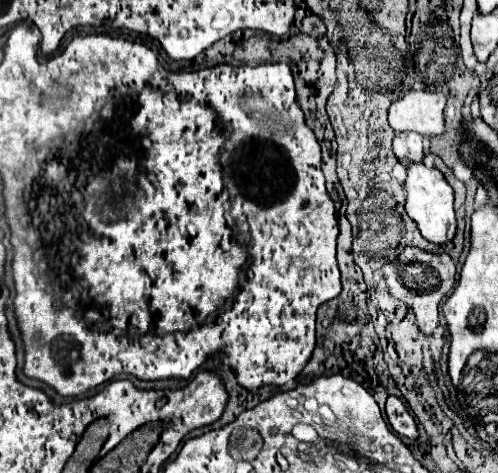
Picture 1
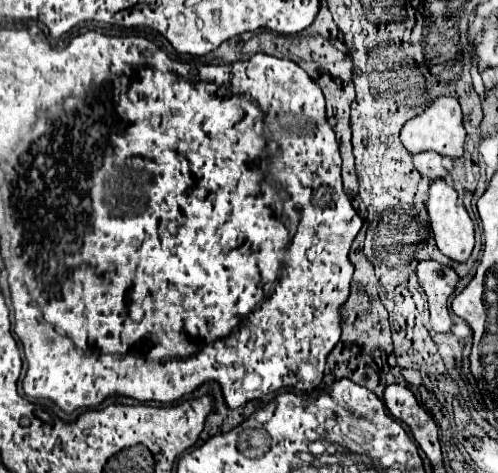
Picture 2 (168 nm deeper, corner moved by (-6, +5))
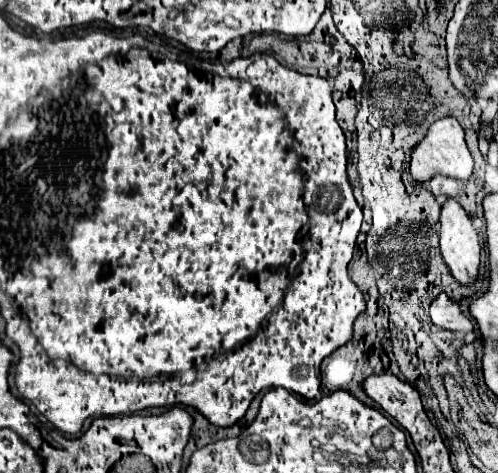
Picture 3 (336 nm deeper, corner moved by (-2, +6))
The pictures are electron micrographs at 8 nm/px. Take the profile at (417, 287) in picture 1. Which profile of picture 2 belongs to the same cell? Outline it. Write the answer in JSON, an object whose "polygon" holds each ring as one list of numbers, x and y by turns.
{"polygon":[[428,259,416,263,416,277,418,277,418,285,428,297,432,329,438,333,448,333,448,329,452,327,448,303,460,281,458,273,450,267,442,267,440,263]]}

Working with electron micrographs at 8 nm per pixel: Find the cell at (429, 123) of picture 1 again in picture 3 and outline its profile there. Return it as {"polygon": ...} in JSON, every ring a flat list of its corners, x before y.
{"polygon":[[446,116,446,118,440,118,436,120,426,138,414,148,412,152,412,162,410,162,410,172,414,176,416,182,420,184,426,184,430,178,434,176,450,176,450,178,456,178,460,182,466,182,470,176,472,176,472,170,474,170,474,160,470,156,470,150,466,146,466,140,464,140,464,130,462,126,458,124,456,118,452,116]]}

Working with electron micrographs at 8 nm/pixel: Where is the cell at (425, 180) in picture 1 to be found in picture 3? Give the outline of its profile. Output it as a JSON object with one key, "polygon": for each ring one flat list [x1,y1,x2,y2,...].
{"polygon":[[446,200,440,216,440,250,446,266,450,268,456,282,470,286,478,280,478,268,480,268,480,240,478,234,472,228,472,220,466,214,466,210,456,200]]}

